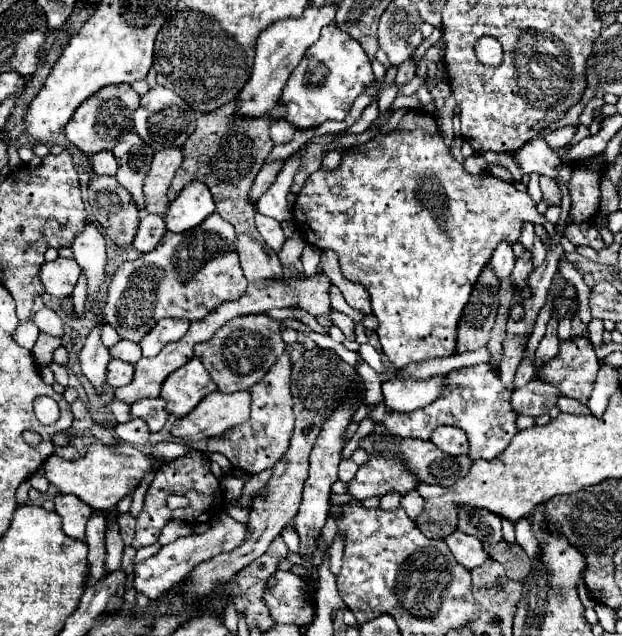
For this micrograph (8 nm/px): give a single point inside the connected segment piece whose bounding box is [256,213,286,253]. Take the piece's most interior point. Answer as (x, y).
(270, 229)

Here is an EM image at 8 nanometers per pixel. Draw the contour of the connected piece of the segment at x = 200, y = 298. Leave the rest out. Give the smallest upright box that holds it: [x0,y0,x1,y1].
[100,213,248,343]

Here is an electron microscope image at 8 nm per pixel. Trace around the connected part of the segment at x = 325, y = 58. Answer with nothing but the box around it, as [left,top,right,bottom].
[282,25,374,129]

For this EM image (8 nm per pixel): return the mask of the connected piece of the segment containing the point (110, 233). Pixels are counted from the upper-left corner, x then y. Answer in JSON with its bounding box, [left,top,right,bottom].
[88,175,140,247]

